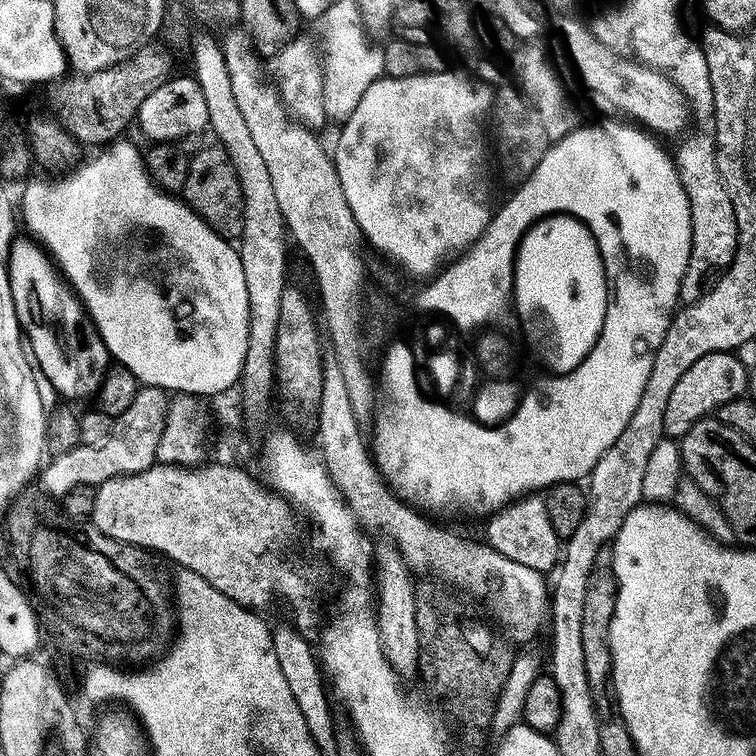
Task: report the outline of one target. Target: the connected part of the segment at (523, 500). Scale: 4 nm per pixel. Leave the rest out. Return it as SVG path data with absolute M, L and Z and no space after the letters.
M529 494L521 496L505 504L503 508L491 513L487 517L488 545L525 566L533 567L543 573L557 567L562 556L562 537L554 530L550 522L550 514L546 514L546 502L543 495Z

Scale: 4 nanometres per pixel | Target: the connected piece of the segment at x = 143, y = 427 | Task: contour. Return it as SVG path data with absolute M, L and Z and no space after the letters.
M137 387L136 397L134 398L134 402L130 402L129 409L113 419L112 433L110 434L110 438L106 438L104 445L91 448L85 444L80 444L79 447L67 451L66 454L51 457L43 465L40 483L42 482L44 486L45 494L62 498L70 490L74 490L83 484L98 486L115 476L129 476L135 472L151 468L153 464L157 463L156 451L158 450L158 442L162 438L162 426L166 422L169 399L169 393L165 392L162 388Z

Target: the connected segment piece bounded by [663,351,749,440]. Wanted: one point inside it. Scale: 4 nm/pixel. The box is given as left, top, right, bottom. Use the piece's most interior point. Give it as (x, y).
(718, 377)

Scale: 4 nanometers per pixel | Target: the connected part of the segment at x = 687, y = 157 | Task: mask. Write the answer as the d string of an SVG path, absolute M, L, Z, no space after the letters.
M698 132L686 139L674 152L676 173L688 195L692 219L692 245L690 258L680 283L679 303L687 306L706 295L709 288L720 279L724 269L736 253L738 226L734 218L734 206L726 182L718 170L715 135Z

